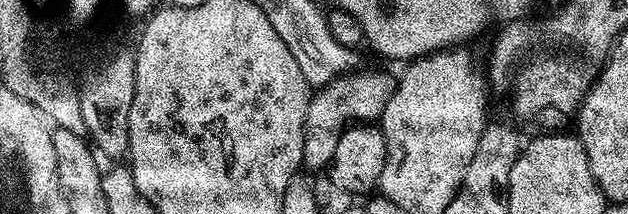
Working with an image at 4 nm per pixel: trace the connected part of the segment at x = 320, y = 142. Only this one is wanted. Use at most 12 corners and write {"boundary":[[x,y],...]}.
{"boundary":[[384,75],[337,79],[313,94],[305,168],[327,168],[345,127],[379,120]]}

